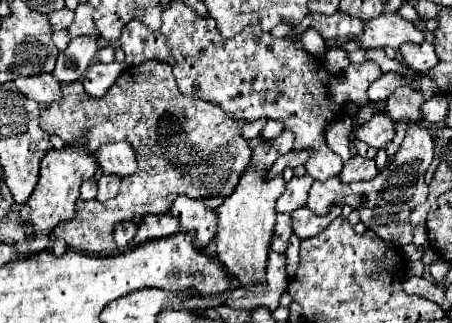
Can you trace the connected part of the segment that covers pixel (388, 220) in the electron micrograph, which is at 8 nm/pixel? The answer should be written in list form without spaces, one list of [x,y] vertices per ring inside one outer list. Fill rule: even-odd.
[[[410,124],[406,138],[396,152],[394,164],[388,164],[378,176],[370,182],[356,182],[356,184],[344,184],[338,176],[328,178],[324,182],[316,180],[308,192],[306,208],[310,208],[314,214],[324,216],[328,212],[330,204],[342,204],[342,206],[354,206],[360,214],[366,228],[374,230],[382,240],[394,244],[394,246],[406,246],[412,242],[412,224],[408,220],[414,206],[426,202],[428,198],[428,186],[424,182],[426,170],[434,158],[434,138],[428,128],[420,124]]]

